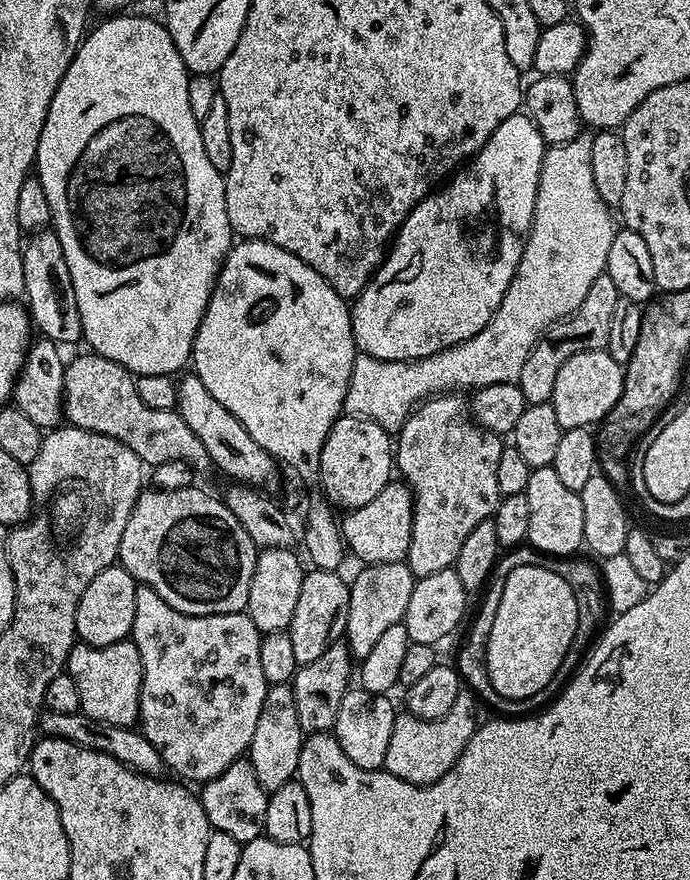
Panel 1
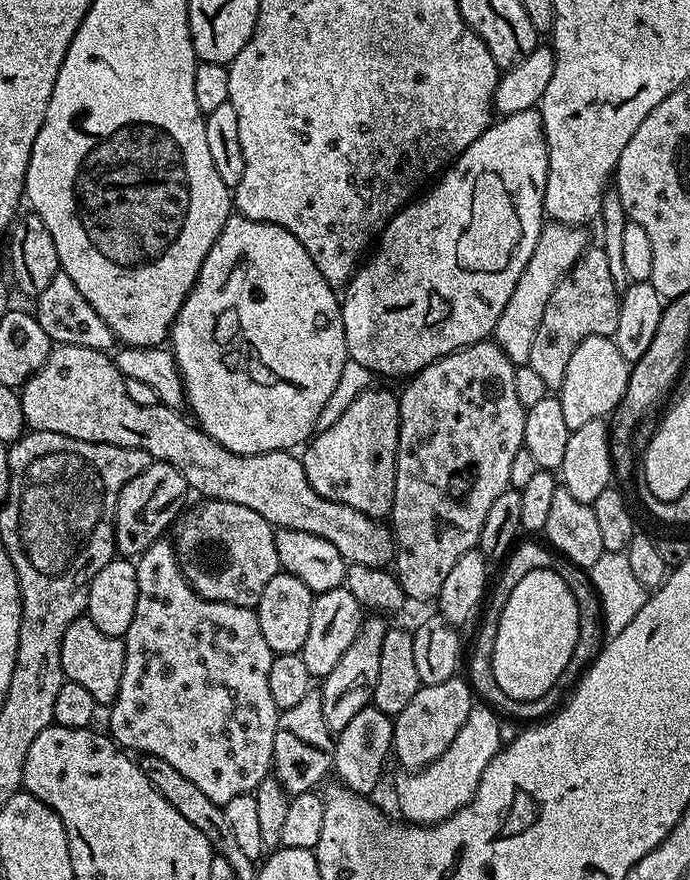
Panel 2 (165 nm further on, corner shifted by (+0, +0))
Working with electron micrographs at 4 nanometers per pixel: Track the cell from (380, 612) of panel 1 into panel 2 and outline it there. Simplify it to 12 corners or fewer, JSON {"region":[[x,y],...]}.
{"region":[[368,614],[322,678],[322,718],[341,732],[372,704],[390,624]]}

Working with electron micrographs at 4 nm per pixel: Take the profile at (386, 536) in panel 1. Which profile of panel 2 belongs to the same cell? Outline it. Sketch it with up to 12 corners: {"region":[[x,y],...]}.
{"region":[[56,344],[19,389],[33,432],[146,450],[201,497],[384,570],[396,538],[317,494],[291,451],[234,454],[138,406],[108,352]]}

